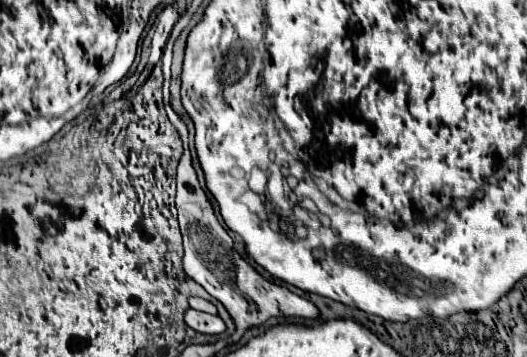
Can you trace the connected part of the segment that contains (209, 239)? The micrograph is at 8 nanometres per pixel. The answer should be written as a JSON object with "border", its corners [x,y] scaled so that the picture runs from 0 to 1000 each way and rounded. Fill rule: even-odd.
{"border":[[[315,261],[315,317],[323,339],[338,356],[345,389],[349,389],[349,429],[338,457],[338,546],[334,546],[334,580],[338,580],[338,619],[345,641],[345,669],[349,669],[349,720],[345,720],[345,754],[349,765],[383,798],[406,838],[414,838],[433,882],[440,888],[448,910],[448,933],[436,938],[440,955],[452,955],[463,927],[474,910],[497,910],[512,888],[535,888],[535,882],[565,882],[573,894],[596,894],[603,888],[600,854],[592,854],[584,838],[558,826],[535,798],[512,793],[501,782],[490,759],[482,759],[478,742],[471,742],[455,709],[444,697],[444,675],[433,658],[433,647],[417,630],[417,619],[406,602],[406,580],[395,563],[387,529],[376,513],[376,490],[364,468],[364,440],[357,423],[357,395],[353,395],[353,356],[338,317],[323,294],[323,261]]]}

